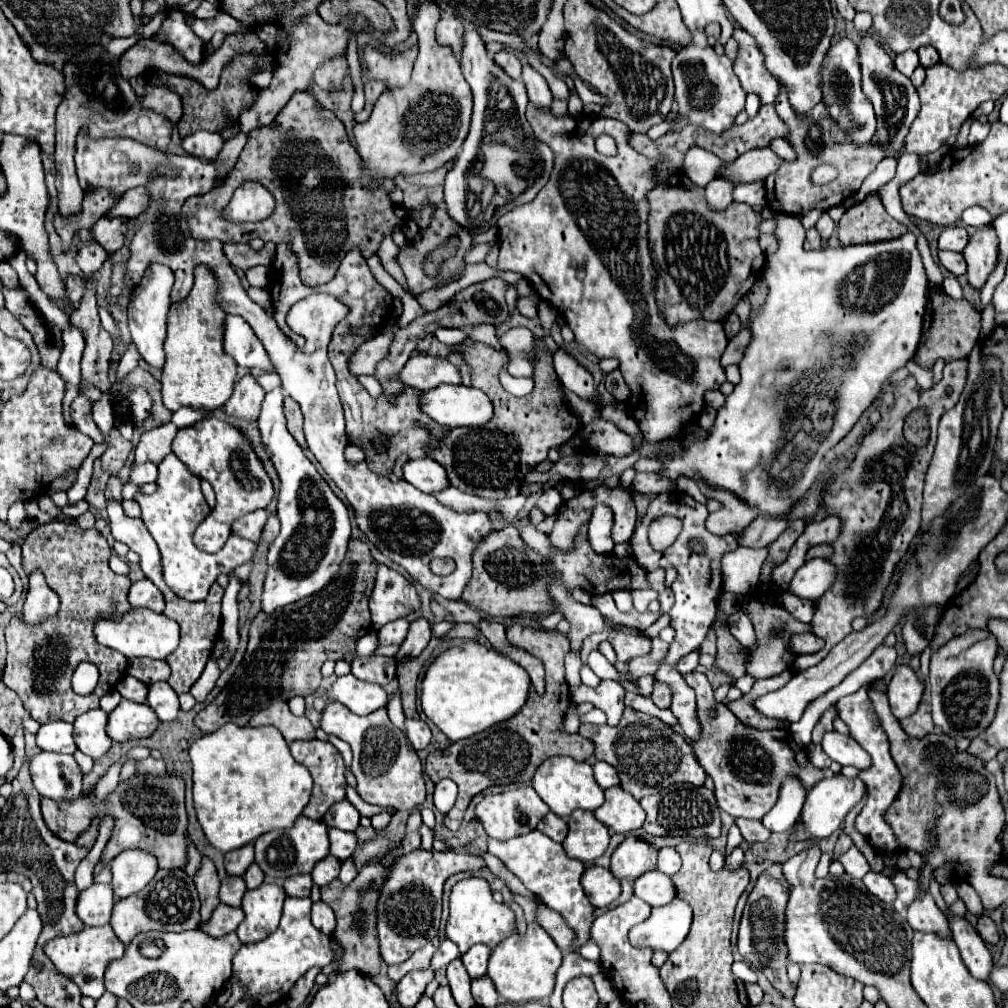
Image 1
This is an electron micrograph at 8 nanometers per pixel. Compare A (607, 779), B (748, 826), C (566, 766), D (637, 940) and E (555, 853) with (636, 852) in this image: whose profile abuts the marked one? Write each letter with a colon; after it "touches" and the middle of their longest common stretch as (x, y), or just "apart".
A: apart
B: apart
C: apart
D: apart
E: apart

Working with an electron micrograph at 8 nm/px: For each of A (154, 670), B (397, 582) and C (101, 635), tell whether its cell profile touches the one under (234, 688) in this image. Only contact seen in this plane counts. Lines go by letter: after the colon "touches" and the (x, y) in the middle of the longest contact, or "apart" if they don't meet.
A: apart
B: touches (369, 597)
C: apart

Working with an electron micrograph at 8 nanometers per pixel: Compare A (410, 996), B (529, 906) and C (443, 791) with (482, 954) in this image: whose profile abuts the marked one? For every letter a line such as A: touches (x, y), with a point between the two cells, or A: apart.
A: apart
B: apart
C: apart

